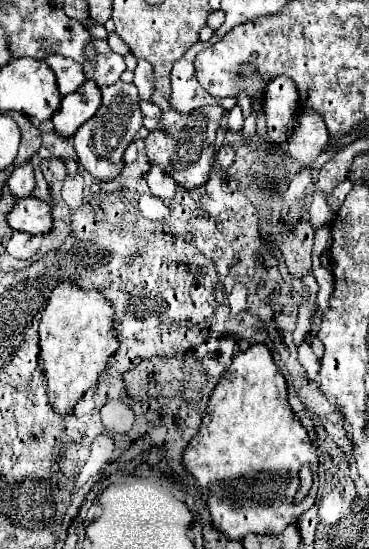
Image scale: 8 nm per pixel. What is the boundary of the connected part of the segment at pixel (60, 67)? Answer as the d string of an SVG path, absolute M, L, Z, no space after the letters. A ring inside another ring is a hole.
M47 56L45 62L49 64L49 68L53 70L53 74L57 78L57 88L59 88L61 96L75 92L85 82L81 64L69 60L69 58L63 58L63 56Z

